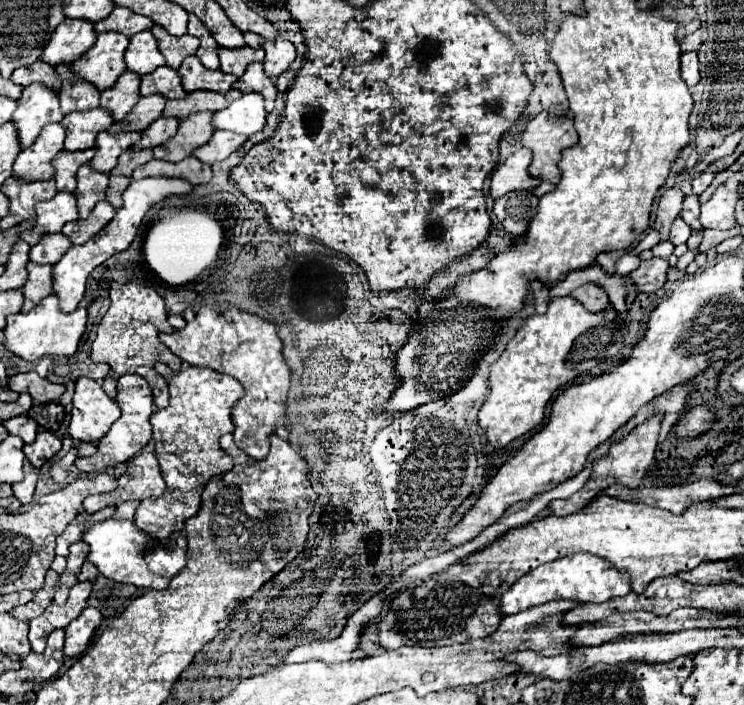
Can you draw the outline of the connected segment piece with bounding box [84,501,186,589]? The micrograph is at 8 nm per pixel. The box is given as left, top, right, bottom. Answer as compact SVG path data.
M124 501L116 507L116 513L110 519L94 523L86 533L84 541L90 545L88 561L96 565L100 575L118 581L132 583L142 589L166 589L170 579L186 565L186 545L182 541L172 541L170 545L162 545L160 541L146 535L142 529L134 525L138 501Z

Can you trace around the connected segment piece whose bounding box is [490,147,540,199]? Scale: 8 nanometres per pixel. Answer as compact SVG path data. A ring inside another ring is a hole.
M520 147L512 157L506 159L502 167L492 173L490 183L490 195L492 199L498 199L506 193L520 193L520 191L532 191L540 185L540 179L528 175L528 165L532 161L532 153L526 147Z

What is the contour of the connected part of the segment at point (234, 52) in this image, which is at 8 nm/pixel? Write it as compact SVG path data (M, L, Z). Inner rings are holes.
M242 47L242 49L218 49L220 55L220 69L224 73L242 77L242 73L246 71L246 67L254 61L264 61L264 53L262 49L250 49L250 47Z

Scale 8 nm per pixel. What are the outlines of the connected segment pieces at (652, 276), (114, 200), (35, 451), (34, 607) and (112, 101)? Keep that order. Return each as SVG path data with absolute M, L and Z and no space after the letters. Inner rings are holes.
M652 257L648 261L642 261L640 267L630 273L630 279L640 293L656 293L662 289L666 281L666 271L668 271L668 261Z
M112 173L110 175L110 183L108 183L108 189L106 189L106 199L110 201L110 205L114 209L118 209L122 205L122 191L130 185L130 177L122 177L122 175L116 175Z
M40 431L34 443L24 445L24 455L34 467L42 467L50 457L54 457L60 451L60 447L62 443L54 433Z
M30 601L30 603L26 603L26 605L18 605L18 607L12 611L12 615L18 617L18 619L22 619L22 621L32 621L34 617L42 615L44 609L46 609L46 607L40 605L38 601Z
M124 71L112 89L102 91L100 107L112 113L112 119L122 121L140 99L140 77L132 71Z

